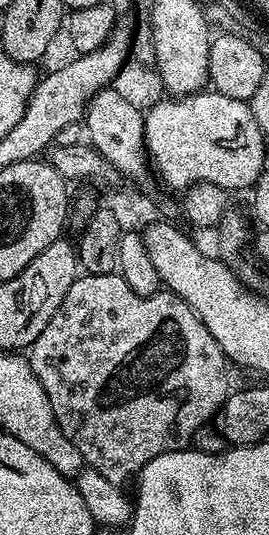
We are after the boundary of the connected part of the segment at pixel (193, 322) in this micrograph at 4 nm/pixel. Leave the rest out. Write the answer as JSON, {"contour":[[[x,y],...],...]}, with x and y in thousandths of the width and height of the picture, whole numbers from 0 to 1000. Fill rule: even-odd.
{"contour":[[[435,508],[424,512],[312,510],[279,521],[257,546],[242,546],[242,561],[227,561],[227,576],[212,576],[182,606],[167,606],[167,621],[152,621],[152,628],[138,628],[138,636],[108,649],[108,675],[123,688],[123,703],[152,710],[152,725],[167,725],[182,740],[182,755],[197,763],[197,778],[212,793],[242,807],[242,815],[257,815],[271,830],[286,830],[286,845],[301,845],[312,865],[375,882],[375,890],[390,890],[394,895],[420,897],[420,905],[439,908],[472,905],[483,893],[491,899],[517,880],[539,875],[539,867],[554,867],[554,860],[621,849],[636,841],[699,839],[721,828],[710,824],[721,822],[725,809],[770,787],[773,794],[810,776],[814,763],[851,735],[851,723],[844,723],[851,671],[829,664],[807,636],[792,636],[777,613],[762,613],[755,600],[710,581],[710,572],[617,538],[595,538],[580,550],[554,553],[509,553],[494,538],[480,538],[480,531],[465,531],[465,523]]]}

